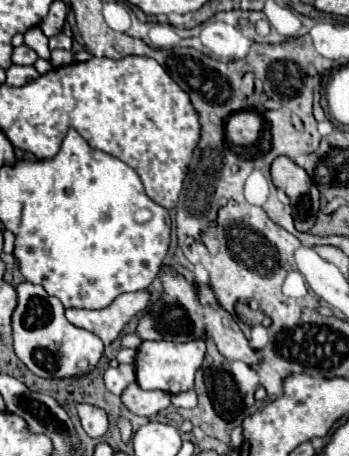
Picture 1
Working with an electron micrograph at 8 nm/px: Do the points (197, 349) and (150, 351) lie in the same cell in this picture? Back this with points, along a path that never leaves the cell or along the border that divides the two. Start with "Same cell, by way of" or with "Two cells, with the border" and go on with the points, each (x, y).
Same cell, by way of (173, 355)

